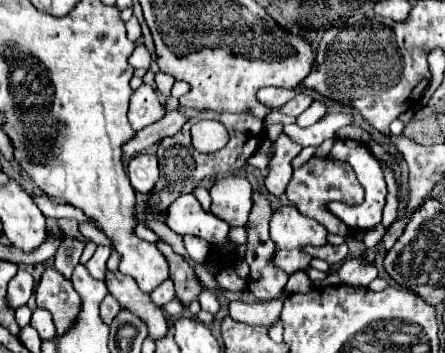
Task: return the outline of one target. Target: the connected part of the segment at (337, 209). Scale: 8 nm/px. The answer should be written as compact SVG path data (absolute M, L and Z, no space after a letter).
M337 140L327 158L349 162L351 168L355 170L355 174L357 174L357 180L359 180L361 186L365 188L365 197L362 204L349 206L341 202L331 202L329 203L329 210L331 210L343 224L347 224L351 230L369 230L369 228L377 226L377 224L381 222L381 212L383 212L383 206L385 206L385 198L387 198L387 184L385 184L383 168L381 168L381 164L373 158L369 146L363 144L363 142L357 142L357 140Z

